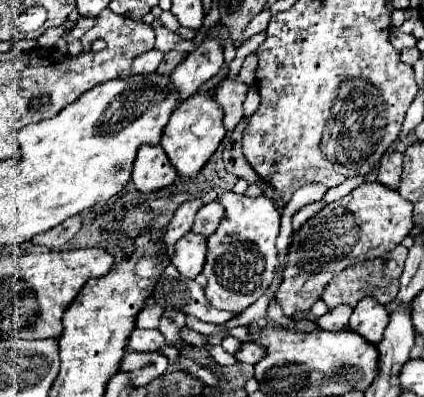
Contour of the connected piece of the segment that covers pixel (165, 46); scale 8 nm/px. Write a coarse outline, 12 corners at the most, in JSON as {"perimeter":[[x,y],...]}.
{"perimeter":[[159,19],[151,27],[157,35],[155,49],[193,53],[197,43],[165,29]]}

